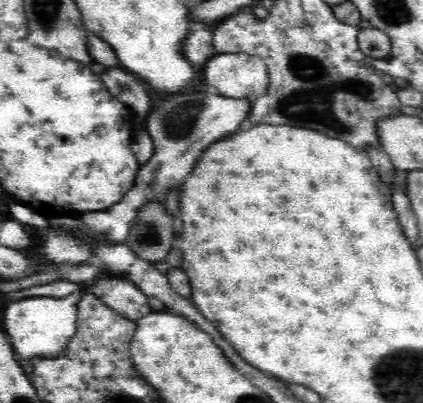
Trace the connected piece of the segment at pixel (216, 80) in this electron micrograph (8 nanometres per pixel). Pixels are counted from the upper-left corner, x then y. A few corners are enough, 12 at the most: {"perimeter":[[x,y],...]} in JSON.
{"perimeter":[[245,53],[212,55],[203,64],[210,89],[258,99],[265,61]]}

